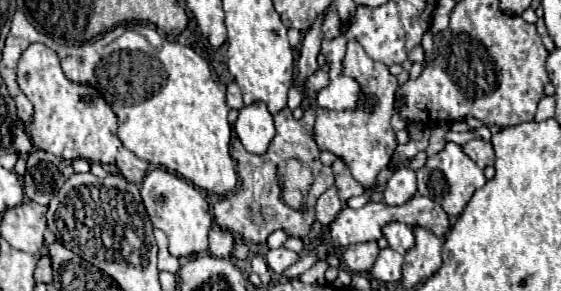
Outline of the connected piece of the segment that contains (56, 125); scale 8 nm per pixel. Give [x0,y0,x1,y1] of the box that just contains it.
[16,43,148,185]

